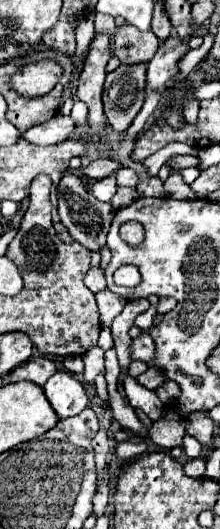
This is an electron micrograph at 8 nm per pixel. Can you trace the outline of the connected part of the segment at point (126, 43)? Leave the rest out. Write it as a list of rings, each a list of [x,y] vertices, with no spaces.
[[[124,24],[114,34],[114,56],[120,64],[146,64],[156,54],[160,42],[152,32],[140,32],[136,26]]]

